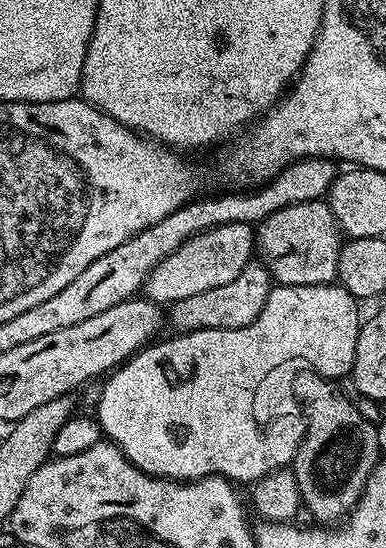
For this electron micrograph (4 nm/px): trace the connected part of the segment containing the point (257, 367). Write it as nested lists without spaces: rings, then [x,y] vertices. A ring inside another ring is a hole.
[[[330,284],[328,286],[274,285],[273,291],[267,296],[267,304],[263,304],[263,312],[259,312],[259,316],[255,316],[255,320],[251,320],[251,324],[247,324],[247,328],[235,328],[234,330],[207,328],[206,330],[196,330],[185,334],[174,333],[173,338],[162,337],[160,340],[146,345],[138,350],[132,358],[128,358],[121,363],[116,370],[112,371],[100,383],[100,385],[102,384],[101,395],[97,398],[95,417],[101,426],[102,435],[108,441],[114,442],[125,453],[127,460],[131,460],[131,464],[135,464],[135,468],[139,468],[156,478],[172,478],[179,482],[196,482],[198,478],[206,478],[212,474],[217,474],[220,478],[227,478],[234,484],[240,484],[240,482],[252,484],[271,472],[286,469],[297,454],[297,446],[301,443],[302,432],[296,427],[283,427],[263,432],[263,428],[259,428],[258,424],[253,423],[251,414],[252,397],[253,388],[257,385],[258,375],[272,361],[290,358],[294,355],[308,358],[309,362],[317,366],[318,370],[325,371],[325,374],[344,373],[346,376],[352,375],[355,344],[359,340],[359,332],[363,321],[363,313],[361,314],[361,310],[357,306],[360,306],[358,299],[353,298],[351,292],[347,292],[345,287],[340,284]]]

